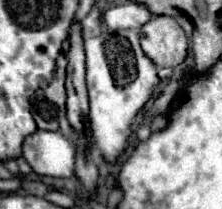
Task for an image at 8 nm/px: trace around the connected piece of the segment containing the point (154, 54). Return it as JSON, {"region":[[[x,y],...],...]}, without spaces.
{"region":[[[153,16],[141,28],[141,48],[157,66],[177,66],[187,56],[183,28],[171,16]]]}

